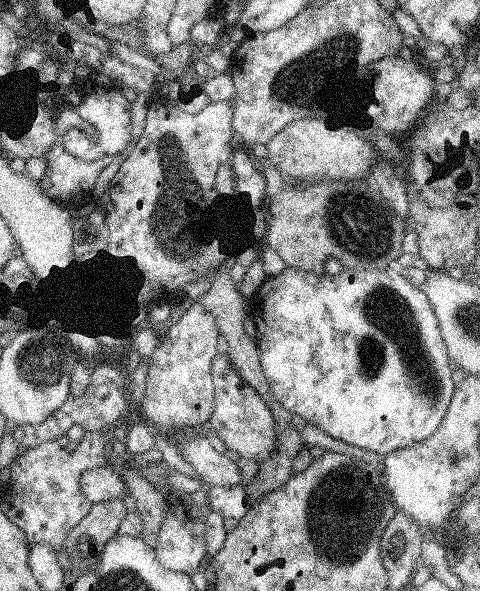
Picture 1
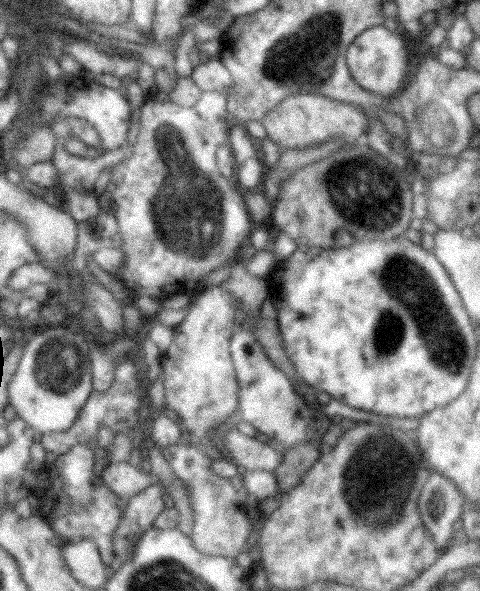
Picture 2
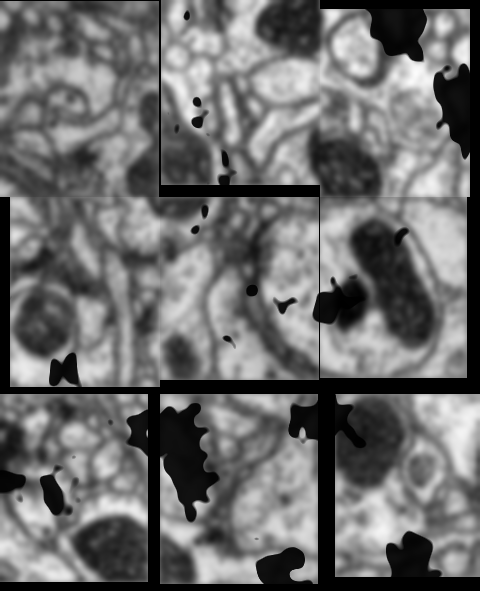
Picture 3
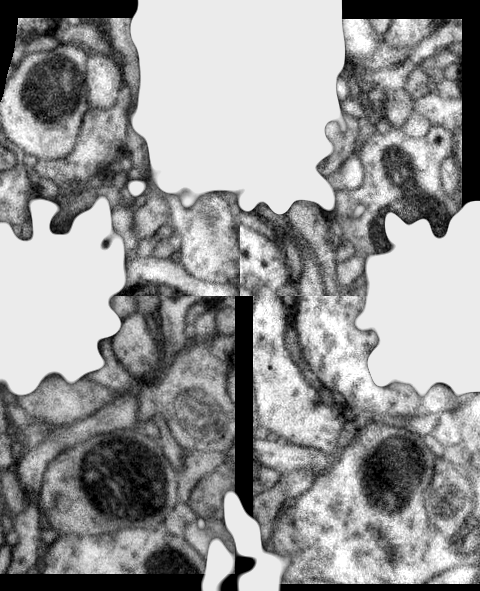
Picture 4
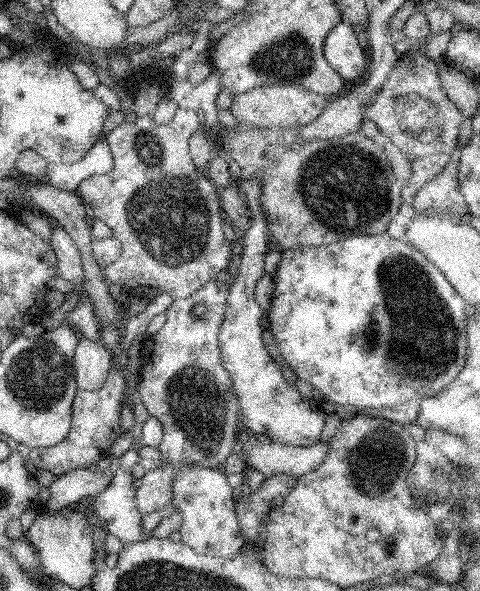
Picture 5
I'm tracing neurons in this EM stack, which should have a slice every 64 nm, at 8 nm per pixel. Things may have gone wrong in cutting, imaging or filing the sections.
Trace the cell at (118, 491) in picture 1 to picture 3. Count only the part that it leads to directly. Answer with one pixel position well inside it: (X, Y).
(74, 435)

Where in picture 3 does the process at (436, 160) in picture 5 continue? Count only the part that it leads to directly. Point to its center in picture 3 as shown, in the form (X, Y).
(405, 164)

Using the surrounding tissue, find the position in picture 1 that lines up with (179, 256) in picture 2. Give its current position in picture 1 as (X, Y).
(171, 267)

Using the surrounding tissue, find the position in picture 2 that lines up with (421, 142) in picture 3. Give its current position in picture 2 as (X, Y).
(446, 152)

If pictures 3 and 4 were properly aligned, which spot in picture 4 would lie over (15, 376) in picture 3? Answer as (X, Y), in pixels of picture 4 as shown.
(27, 141)

